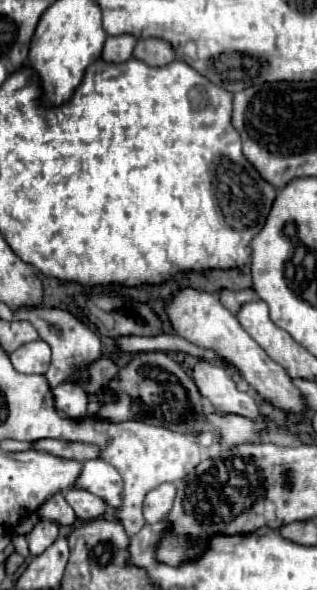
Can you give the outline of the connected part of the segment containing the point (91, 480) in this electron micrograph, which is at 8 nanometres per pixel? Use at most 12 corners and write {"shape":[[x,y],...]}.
{"shape":[[100,458],[84,462],[74,488],[122,504],[122,478]]}

